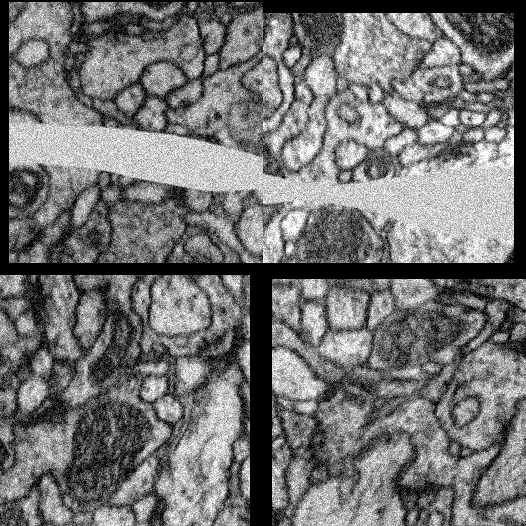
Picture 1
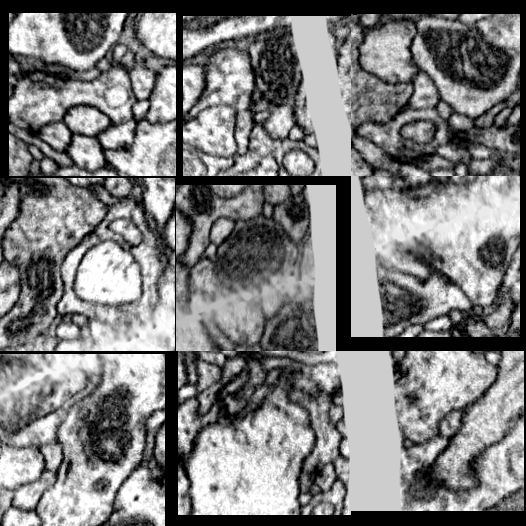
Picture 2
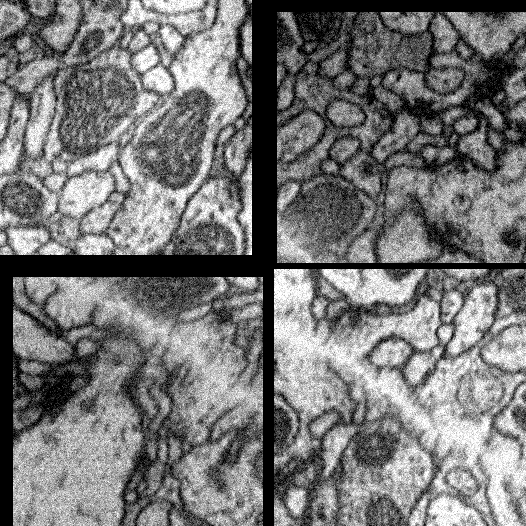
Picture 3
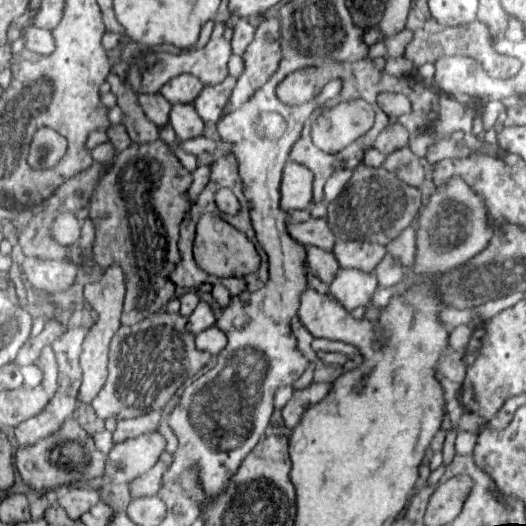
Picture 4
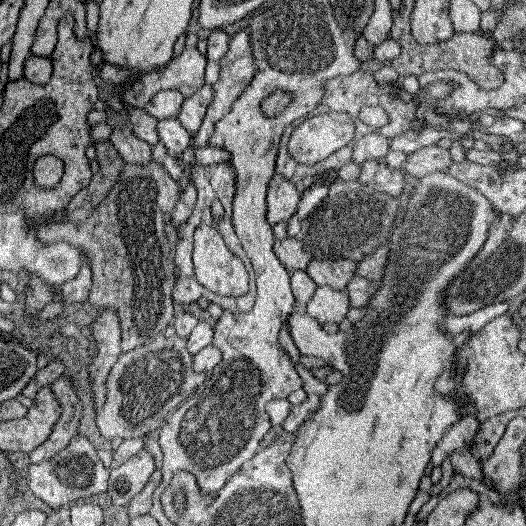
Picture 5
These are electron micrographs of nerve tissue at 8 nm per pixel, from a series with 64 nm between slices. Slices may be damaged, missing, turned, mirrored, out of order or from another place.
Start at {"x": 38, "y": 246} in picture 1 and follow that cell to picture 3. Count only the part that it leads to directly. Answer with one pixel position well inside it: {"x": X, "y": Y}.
{"x": 297, "y": 500}

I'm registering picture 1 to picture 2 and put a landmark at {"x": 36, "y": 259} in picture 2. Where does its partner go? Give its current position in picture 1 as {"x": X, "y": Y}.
{"x": 108, "y": 295}

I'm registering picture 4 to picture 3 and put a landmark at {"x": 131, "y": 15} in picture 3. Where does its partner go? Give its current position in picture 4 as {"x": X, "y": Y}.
{"x": 184, "y": 278}

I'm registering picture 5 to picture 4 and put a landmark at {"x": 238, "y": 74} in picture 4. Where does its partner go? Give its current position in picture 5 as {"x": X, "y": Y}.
{"x": 214, "y": 86}

